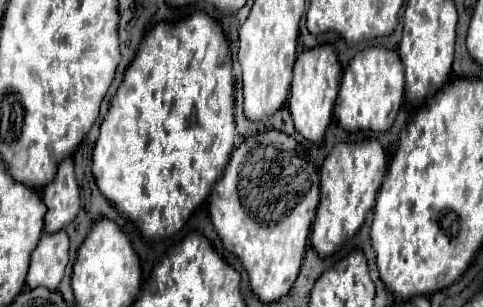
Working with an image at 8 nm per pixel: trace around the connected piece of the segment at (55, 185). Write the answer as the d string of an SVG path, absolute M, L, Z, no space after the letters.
M68 157L60 163L54 179L42 189L42 201L48 207L44 231L56 233L64 229L80 209L80 187L74 175L74 161Z

